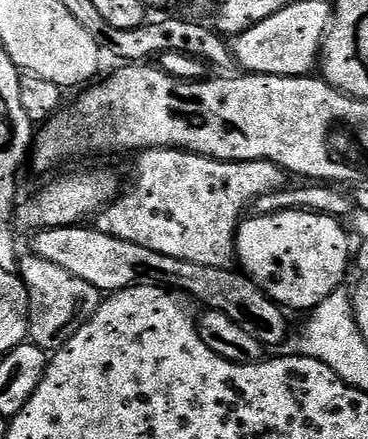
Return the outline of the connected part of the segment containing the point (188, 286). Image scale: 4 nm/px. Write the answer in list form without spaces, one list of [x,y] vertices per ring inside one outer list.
[[[93,225],[47,229],[36,232],[32,239],[32,254],[43,257],[43,261],[51,261],[51,265],[59,265],[59,269],[67,269],[67,273],[75,273],[75,277],[95,285],[95,289],[103,293],[146,285],[163,287],[182,296],[190,295],[202,303],[202,308],[231,317],[235,325],[249,328],[270,348],[281,347],[289,339],[286,308],[276,298],[258,293],[252,286],[245,287],[247,279],[240,270],[179,261],[179,257],[167,257],[167,253],[155,253],[155,249],[143,249],[143,245],[119,241],[119,237],[111,237]]]

